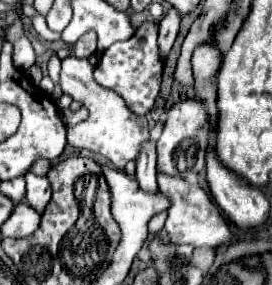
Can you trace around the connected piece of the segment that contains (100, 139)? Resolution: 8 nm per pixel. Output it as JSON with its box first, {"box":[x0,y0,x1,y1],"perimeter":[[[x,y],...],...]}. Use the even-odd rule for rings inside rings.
{"box":[59,57,151,169],"perimeter":[[[77,57],[63,59],[59,85],[61,85],[63,93],[71,95],[73,101],[79,101],[89,111],[89,117],[83,123],[69,127],[69,131],[67,131],[67,141],[73,147],[95,151],[95,153],[103,155],[105,159],[109,159],[117,169],[125,169],[125,165],[129,161],[137,161],[137,155],[141,153],[143,143],[151,139],[147,119],[131,113],[129,107],[125,105],[125,101],[117,93],[101,87],[93,79],[93,67],[89,65],[87,59],[77,59]]]}

